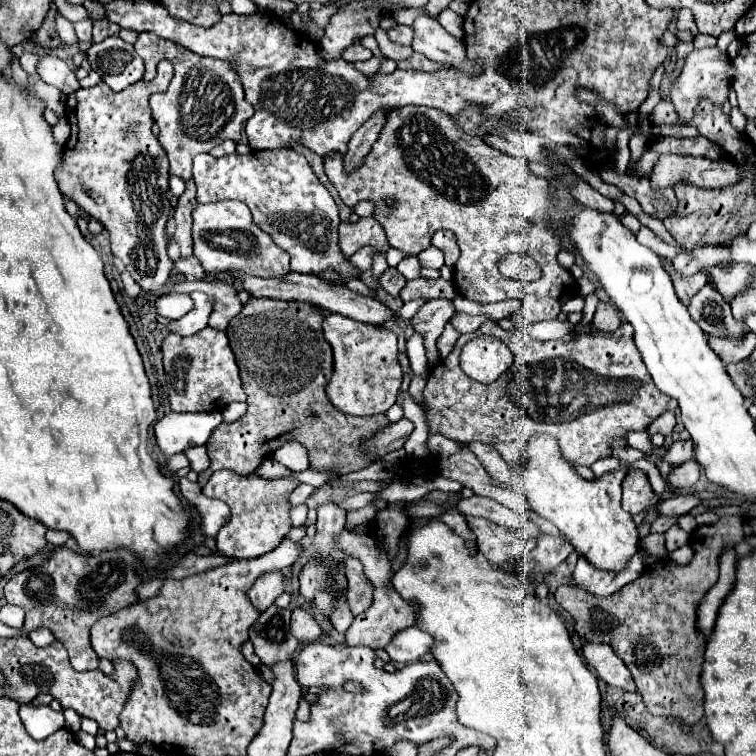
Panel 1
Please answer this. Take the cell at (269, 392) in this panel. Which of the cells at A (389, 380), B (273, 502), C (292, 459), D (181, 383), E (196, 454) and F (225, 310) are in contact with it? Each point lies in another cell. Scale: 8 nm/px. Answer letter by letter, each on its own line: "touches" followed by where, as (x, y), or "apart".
A: touches (331, 377)
B: touches (227, 469)
C: touches (298, 443)
D: touches (237, 365)
E: touches (209, 459)
F: touches (234, 316)

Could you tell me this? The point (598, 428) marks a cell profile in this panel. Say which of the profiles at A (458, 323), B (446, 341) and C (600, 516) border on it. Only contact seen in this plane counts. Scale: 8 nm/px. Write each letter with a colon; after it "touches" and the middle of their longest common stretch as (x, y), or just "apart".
A: touches (475, 329)
B: touches (452, 348)
C: touches (558, 447)

